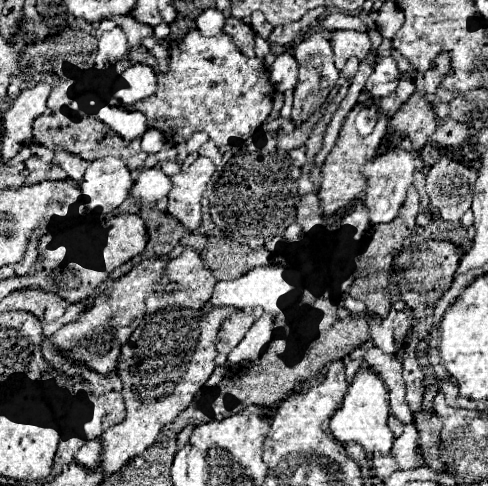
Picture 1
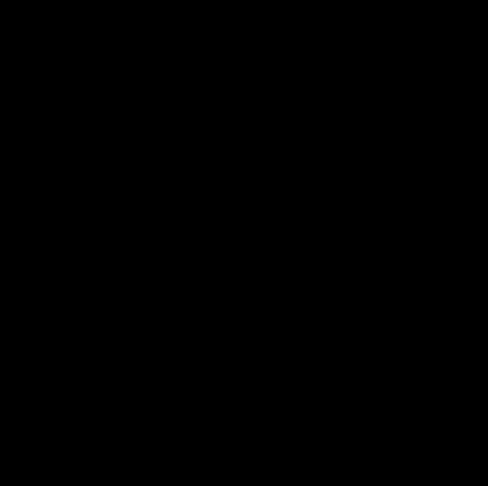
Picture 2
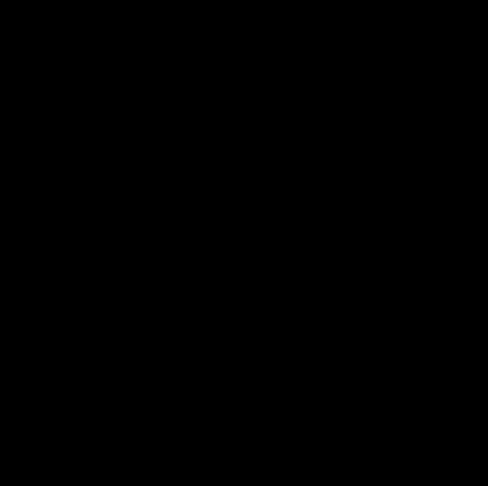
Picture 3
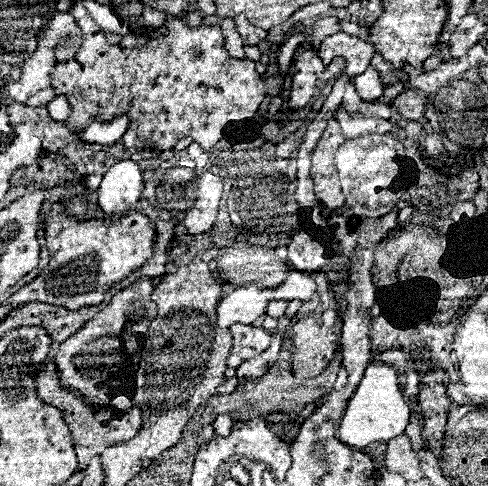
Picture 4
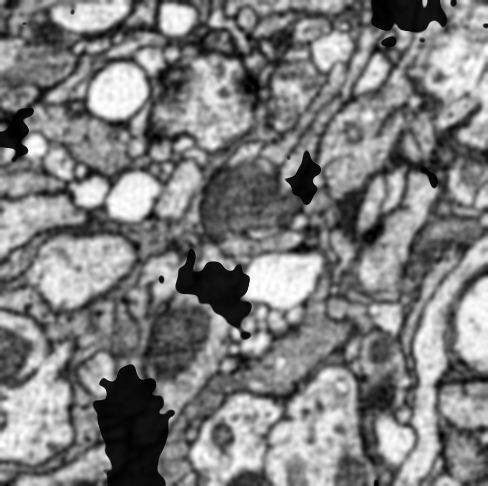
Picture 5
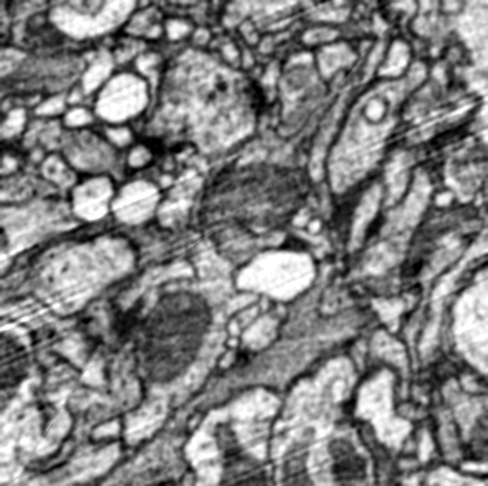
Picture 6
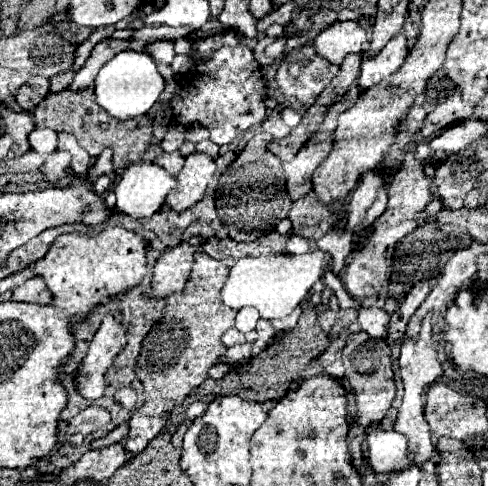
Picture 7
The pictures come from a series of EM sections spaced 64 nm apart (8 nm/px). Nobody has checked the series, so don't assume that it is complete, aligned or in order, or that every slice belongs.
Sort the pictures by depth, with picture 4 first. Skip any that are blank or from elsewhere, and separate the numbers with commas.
4, 1, 6, 5, 7

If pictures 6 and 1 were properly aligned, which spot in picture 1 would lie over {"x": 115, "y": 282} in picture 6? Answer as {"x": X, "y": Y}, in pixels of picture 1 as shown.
{"x": 126, "y": 268}

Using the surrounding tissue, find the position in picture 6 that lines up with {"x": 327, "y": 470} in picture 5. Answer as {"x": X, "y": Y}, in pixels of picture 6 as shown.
{"x": 326, "y": 463}

